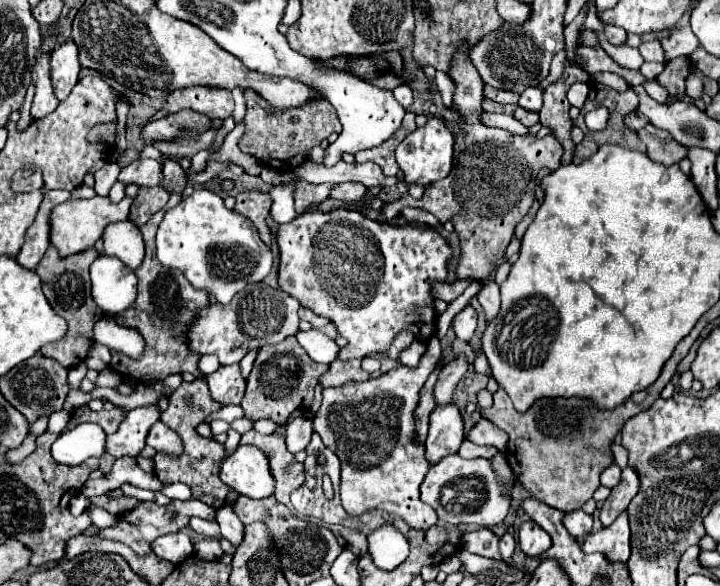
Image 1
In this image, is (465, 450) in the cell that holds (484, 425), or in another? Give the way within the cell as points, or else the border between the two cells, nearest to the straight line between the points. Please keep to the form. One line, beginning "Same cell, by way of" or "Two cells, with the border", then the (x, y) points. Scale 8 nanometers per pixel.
Two cells, with the border (465, 438), (481, 446), (494, 446), (495, 448), (501, 450), (501, 452)

